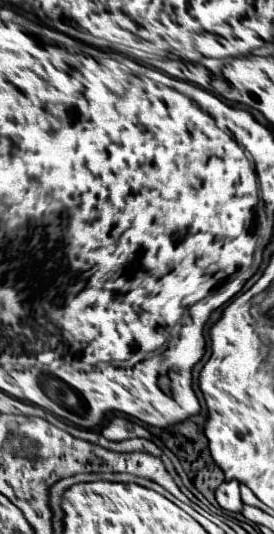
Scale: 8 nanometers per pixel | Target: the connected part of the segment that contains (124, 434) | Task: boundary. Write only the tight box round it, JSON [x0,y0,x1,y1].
[102,416,152,441]

